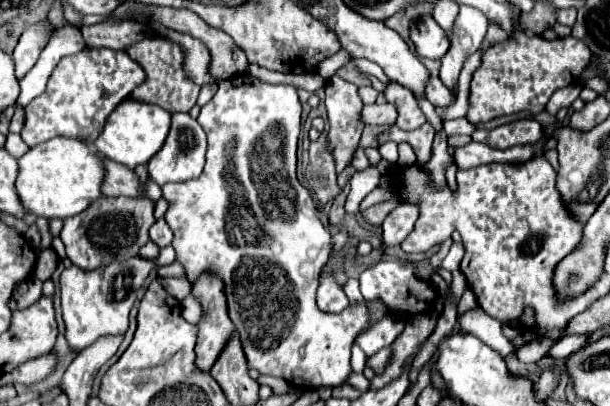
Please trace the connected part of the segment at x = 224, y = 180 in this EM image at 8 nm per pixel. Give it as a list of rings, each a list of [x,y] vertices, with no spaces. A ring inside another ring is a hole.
[[[153,24],[155,32],[171,42],[177,42],[183,52],[183,70],[196,84],[219,84],[217,96],[201,108],[199,124],[207,134],[207,162],[203,174],[195,180],[181,184],[165,184],[163,196],[169,200],[165,220],[173,230],[173,248],[177,262],[183,264],[187,280],[195,282],[201,274],[215,276],[223,282],[225,298],[229,306],[229,318],[235,332],[241,338],[243,352],[249,368],[259,374],[269,374],[287,380],[297,388],[317,386],[341,386],[351,376],[349,356],[355,336],[369,326],[367,308],[361,304],[349,304],[343,312],[321,312],[315,304],[317,280],[331,256],[331,230],[327,216],[317,208],[309,190],[297,180],[297,136],[301,126],[301,104],[297,90],[285,84],[265,84],[249,74],[239,78],[215,80],[205,72],[209,52],[205,46],[161,24]],[[279,210],[295,210],[293,218],[281,218]]]

